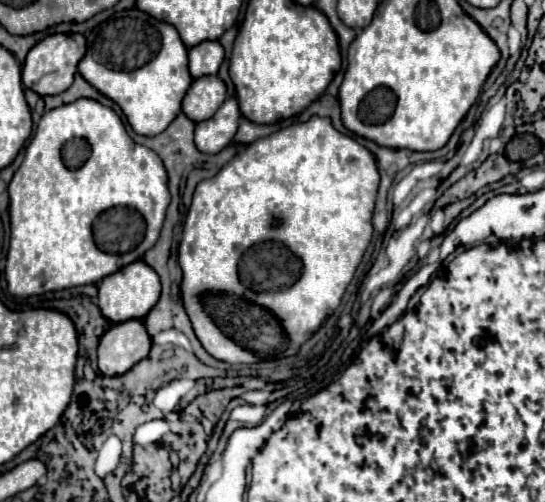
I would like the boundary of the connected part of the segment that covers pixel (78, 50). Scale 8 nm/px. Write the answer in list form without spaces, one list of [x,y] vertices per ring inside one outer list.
[[[60,33],[60,35],[48,35],[46,39],[42,39],[40,43],[36,43],[26,61],[24,61],[24,69],[22,69],[22,81],[28,89],[36,91],[38,95],[58,95],[62,91],[66,91],[72,81],[74,75],[78,71],[78,63],[86,53],[86,39],[80,33]]]

